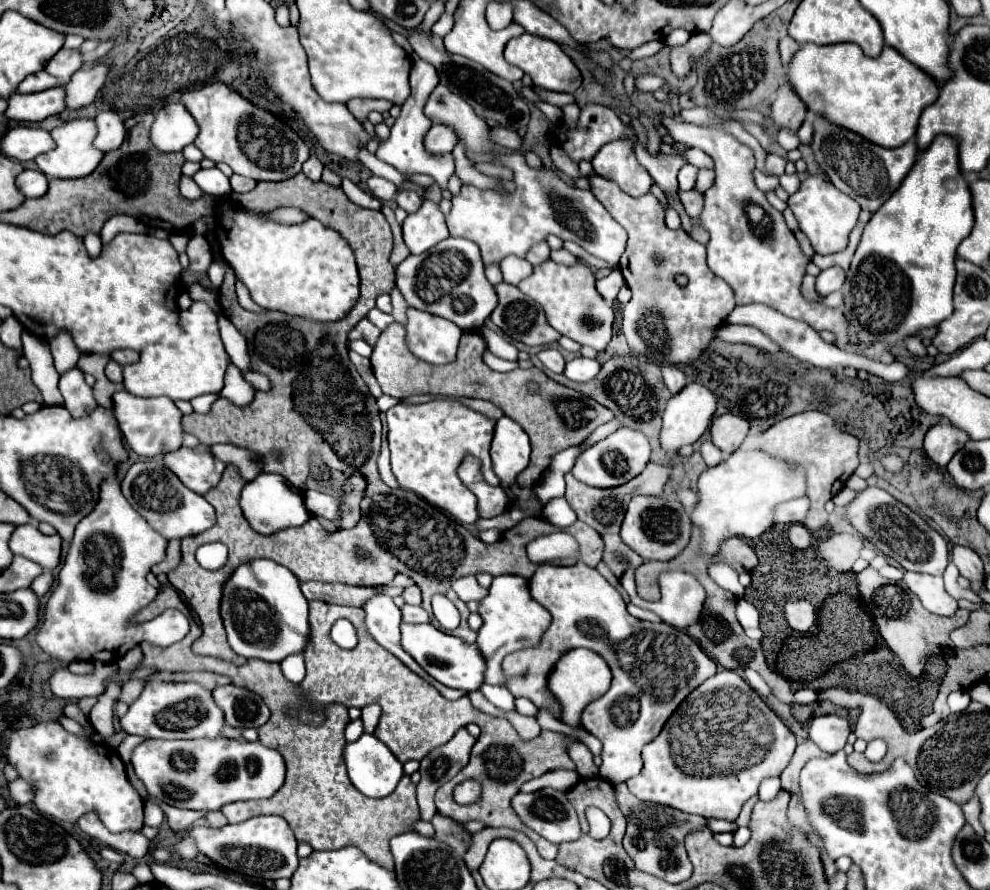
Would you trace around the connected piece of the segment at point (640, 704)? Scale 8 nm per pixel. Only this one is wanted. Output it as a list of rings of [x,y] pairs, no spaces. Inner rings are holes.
[[[577,563],[573,567],[539,565],[537,573],[529,579],[529,589],[531,589],[533,599],[537,603],[541,603],[545,609],[549,609],[549,613],[553,615],[553,623],[545,631],[545,635],[537,647],[523,649],[523,651],[517,651],[517,653],[511,653],[509,657],[505,657],[505,661],[503,661],[503,669],[505,669],[505,677],[507,677],[505,687],[515,697],[529,698],[538,709],[541,707],[549,709],[553,716],[560,720],[561,706],[545,685],[549,671],[559,661],[559,657],[569,649],[587,647],[587,649],[599,653],[607,661],[607,665],[613,673],[613,683],[601,699],[595,699],[585,707],[581,725],[585,731],[589,731],[603,743],[603,753],[601,753],[603,765],[599,767],[599,775],[603,779],[607,779],[609,783],[623,783],[643,769],[643,761],[641,761],[643,745],[653,741],[661,733],[667,717],[701,681],[713,677],[713,673],[717,671],[717,665],[713,659],[709,659],[705,653],[701,653],[699,645],[685,631],[675,629],[667,623],[641,621],[641,619],[635,619],[633,615],[629,615],[627,605],[625,605],[623,597],[619,595],[619,591],[613,585],[609,585],[607,579],[601,577],[597,569],[591,569],[585,563]]]

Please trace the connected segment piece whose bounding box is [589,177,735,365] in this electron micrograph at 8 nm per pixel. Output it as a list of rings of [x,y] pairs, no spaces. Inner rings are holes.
[[[591,177],[589,181],[591,181],[593,195],[603,203],[603,207],[611,213],[611,217],[617,223],[621,223],[625,227],[625,231],[629,233],[627,249],[623,253],[623,257],[625,257],[623,261],[627,261],[627,263],[619,263],[619,269],[621,269],[625,281],[629,283],[629,289],[633,291],[631,301],[623,309],[623,333],[627,337],[629,347],[661,365],[663,363],[669,363],[669,365],[693,363],[707,349],[711,339],[715,339],[713,329],[717,329],[727,319],[727,315],[733,311],[735,297],[733,297],[731,287],[707,267],[705,245],[691,239],[683,229],[679,229],[679,231],[667,229],[665,211],[651,193],[635,199],[635,197],[629,197],[627,193],[623,193],[617,183],[607,181],[603,177]],[[677,273],[687,275],[689,283],[685,287],[679,287],[673,281],[673,277]]]

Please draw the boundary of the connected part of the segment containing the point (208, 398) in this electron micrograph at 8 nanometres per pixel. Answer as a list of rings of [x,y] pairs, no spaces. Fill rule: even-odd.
[[[211,393],[211,395],[199,395],[195,399],[191,399],[191,405],[197,413],[207,413],[211,409],[211,405],[219,399],[219,393]]]

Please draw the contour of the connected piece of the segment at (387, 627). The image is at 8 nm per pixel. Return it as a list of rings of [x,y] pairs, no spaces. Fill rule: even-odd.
[[[377,595],[373,599],[369,599],[369,603],[365,603],[365,625],[369,629],[369,633],[373,635],[373,639],[385,647],[387,651],[391,651],[395,657],[399,657],[411,671],[415,671],[419,677],[429,681],[431,685],[439,687],[439,693],[445,697],[445,699],[459,699],[465,691],[457,691],[457,689],[449,689],[441,683],[437,683],[437,680],[433,679],[429,673],[425,673],[419,663],[401,647],[401,631],[399,631],[399,625],[401,625],[401,609],[393,603],[391,597],[387,595]]]

